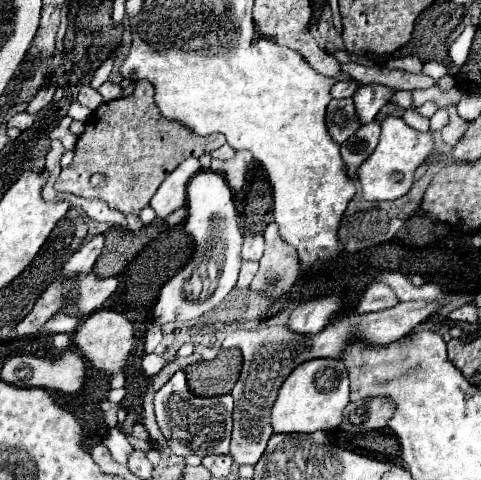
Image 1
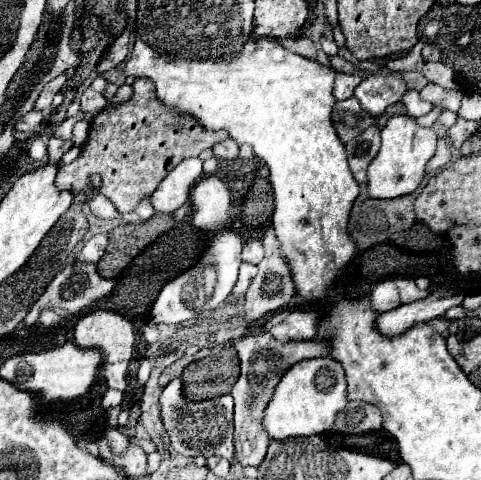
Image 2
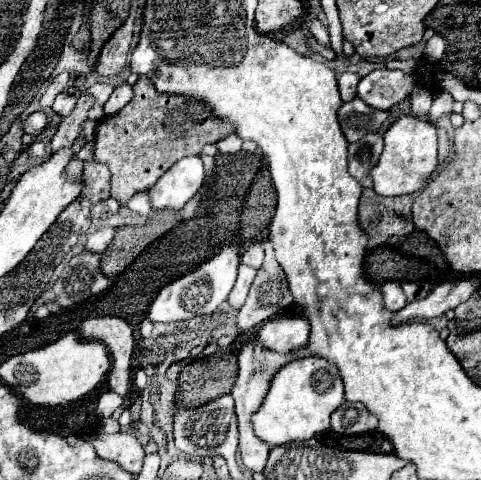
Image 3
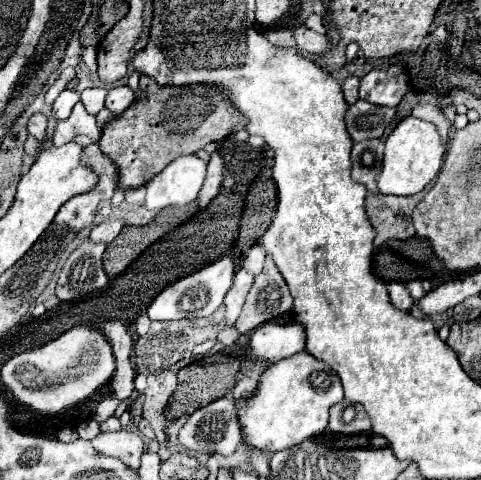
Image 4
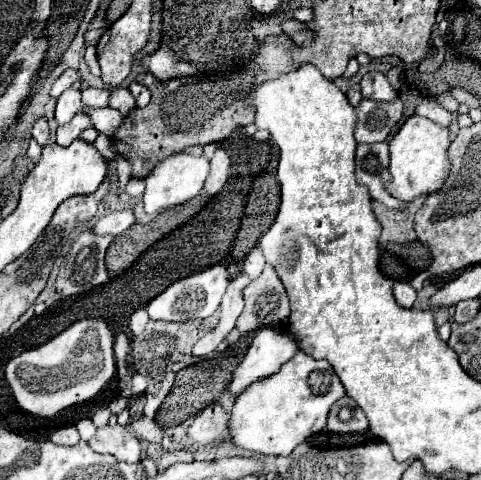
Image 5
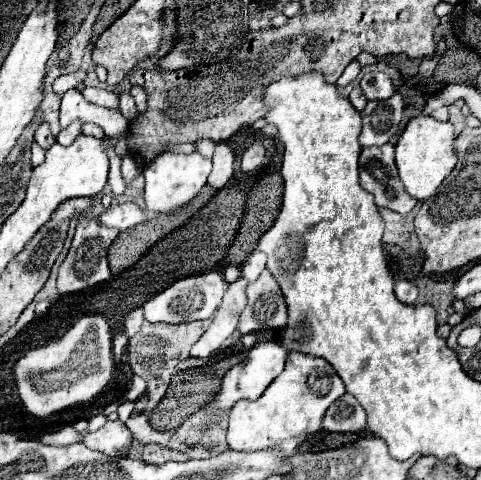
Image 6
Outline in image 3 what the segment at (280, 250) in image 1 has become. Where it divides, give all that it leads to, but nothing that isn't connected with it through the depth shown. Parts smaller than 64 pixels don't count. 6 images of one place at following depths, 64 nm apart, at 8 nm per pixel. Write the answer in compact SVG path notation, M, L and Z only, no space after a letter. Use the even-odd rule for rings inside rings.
M264 240L262 246L266 250L264 264L258 270L250 294L236 316L236 324L240 330L250 330L254 326L260 326L264 320L280 314L294 302L284 270L276 264L272 244Z

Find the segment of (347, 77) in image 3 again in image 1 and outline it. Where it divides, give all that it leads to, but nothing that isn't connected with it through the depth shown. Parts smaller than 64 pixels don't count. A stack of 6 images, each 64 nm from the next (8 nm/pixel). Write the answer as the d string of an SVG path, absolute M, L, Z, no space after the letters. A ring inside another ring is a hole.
M356 80L336 82L336 84L332 86L332 96L334 96L334 98L348 98L348 96L352 96L352 94L356 92L356 88L358 88L358 82L356 82Z

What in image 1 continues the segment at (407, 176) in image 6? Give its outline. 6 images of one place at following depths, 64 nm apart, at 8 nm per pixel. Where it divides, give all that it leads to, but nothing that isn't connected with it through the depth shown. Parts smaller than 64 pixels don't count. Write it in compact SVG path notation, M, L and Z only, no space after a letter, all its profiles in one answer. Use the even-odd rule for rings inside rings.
M388 116L382 122L382 134L372 156L362 164L358 182L362 184L364 200L396 200L404 196L414 184L416 168L432 154L434 136L408 126L402 118Z

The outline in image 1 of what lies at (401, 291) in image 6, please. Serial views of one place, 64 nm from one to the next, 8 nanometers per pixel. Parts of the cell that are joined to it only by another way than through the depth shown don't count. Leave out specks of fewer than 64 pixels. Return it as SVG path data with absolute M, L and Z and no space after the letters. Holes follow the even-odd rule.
M374 282L366 292L364 296L358 300L354 312L358 314L368 314L368 312L380 312L380 310L386 310L386 308L392 308L398 304L398 298L394 294L394 290L384 284L384 282Z

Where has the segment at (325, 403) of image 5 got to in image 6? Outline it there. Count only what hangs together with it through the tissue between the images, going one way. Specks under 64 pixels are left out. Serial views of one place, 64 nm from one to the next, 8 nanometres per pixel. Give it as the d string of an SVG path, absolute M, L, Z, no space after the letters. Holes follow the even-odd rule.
M290 352L284 372L266 388L260 400L242 400L236 408L232 408L228 422L228 446L232 450L280 448L284 454L294 454L306 436L320 430L324 412L342 394L344 382L324 358Z

